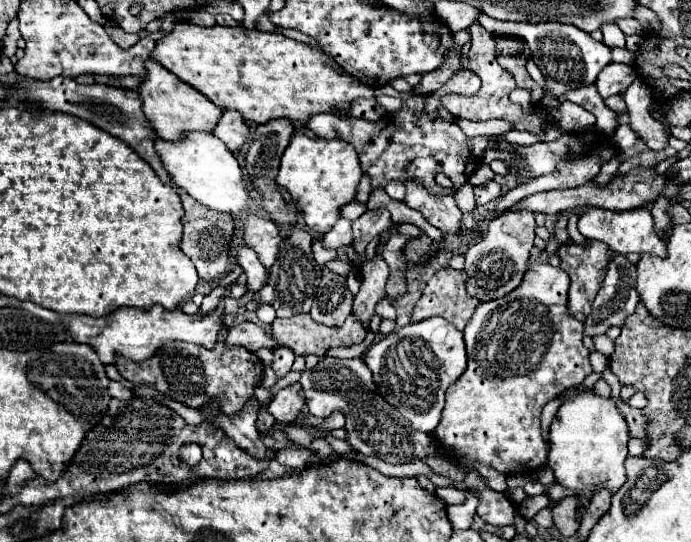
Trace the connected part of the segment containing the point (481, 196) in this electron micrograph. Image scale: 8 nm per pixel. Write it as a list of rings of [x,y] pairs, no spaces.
[[[485,182],[481,186],[475,186],[475,202],[477,206],[483,206],[495,198],[499,198],[503,192],[501,192],[501,186],[497,182]]]

